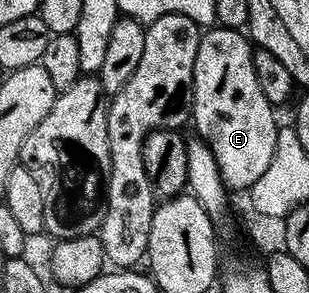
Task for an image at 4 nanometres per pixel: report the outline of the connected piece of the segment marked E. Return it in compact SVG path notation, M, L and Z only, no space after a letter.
M219 25L203 32L192 74L190 119L216 158L224 186L247 192L274 157L278 122L272 112L274 104L262 97L262 85L254 73L253 44L242 36L240 31Z

